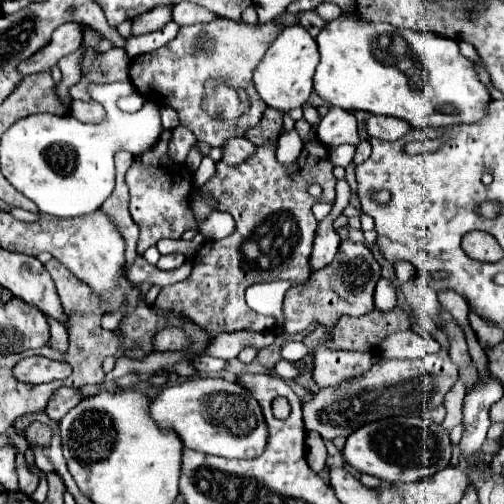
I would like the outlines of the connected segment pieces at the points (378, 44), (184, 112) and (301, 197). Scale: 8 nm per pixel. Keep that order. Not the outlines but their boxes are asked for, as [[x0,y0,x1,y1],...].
[[315,14,489,128],[129,20,285,146],[155,128,335,336]]

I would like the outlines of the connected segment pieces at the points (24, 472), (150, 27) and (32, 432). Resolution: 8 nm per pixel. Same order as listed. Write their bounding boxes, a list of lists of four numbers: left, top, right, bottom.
[[15,454,39,494],[131,6,171,36],[27,424,51,446]]

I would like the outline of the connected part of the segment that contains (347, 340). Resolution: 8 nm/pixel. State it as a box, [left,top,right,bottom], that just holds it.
[327,310,411,352]

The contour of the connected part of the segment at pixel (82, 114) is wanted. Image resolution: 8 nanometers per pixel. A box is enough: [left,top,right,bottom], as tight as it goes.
[71,100,103,122]

